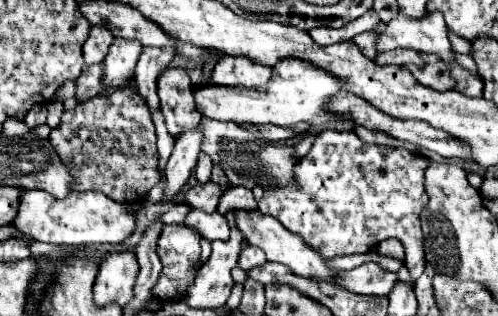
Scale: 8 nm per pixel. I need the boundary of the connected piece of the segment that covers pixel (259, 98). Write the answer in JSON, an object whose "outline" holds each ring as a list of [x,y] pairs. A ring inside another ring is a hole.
{"outline":[[[281,59],[277,67],[273,67],[273,75],[269,83],[261,87],[203,87],[193,91],[197,111],[209,119],[233,121],[233,123],[275,123],[283,127],[293,127],[301,121],[309,125],[317,125],[323,129],[339,129],[353,131],[355,125],[347,119],[339,119],[325,111],[329,99],[343,89],[343,83],[331,73],[317,69],[301,59]]]}

